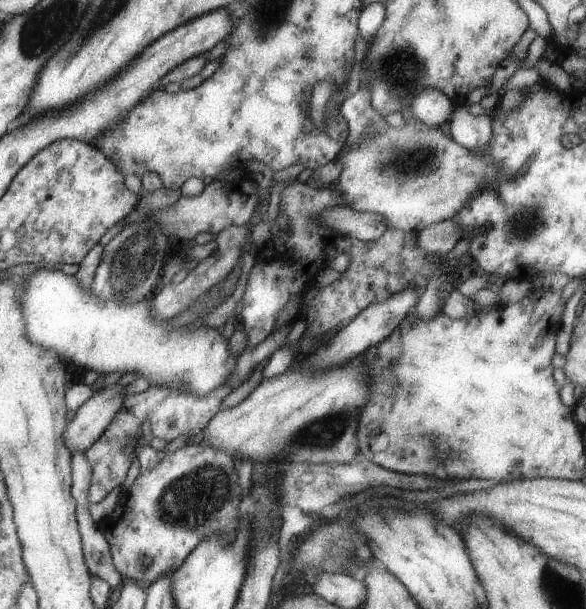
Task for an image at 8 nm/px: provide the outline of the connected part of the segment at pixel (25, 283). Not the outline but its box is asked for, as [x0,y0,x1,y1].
[18,269,236,396]

